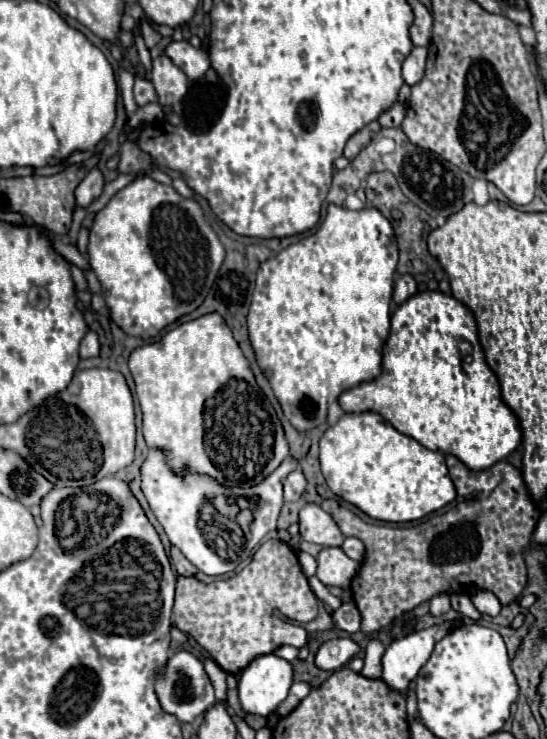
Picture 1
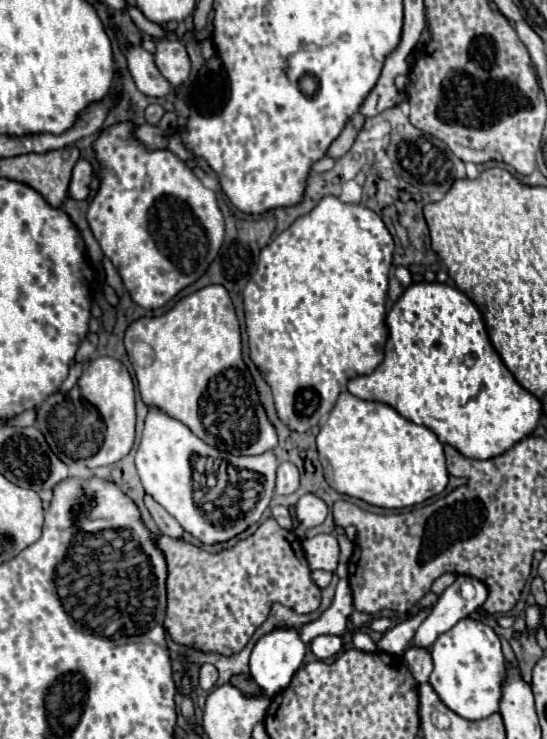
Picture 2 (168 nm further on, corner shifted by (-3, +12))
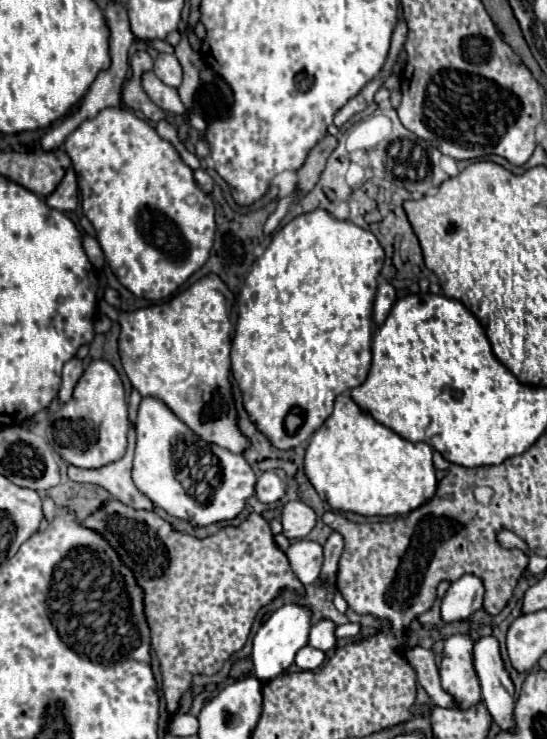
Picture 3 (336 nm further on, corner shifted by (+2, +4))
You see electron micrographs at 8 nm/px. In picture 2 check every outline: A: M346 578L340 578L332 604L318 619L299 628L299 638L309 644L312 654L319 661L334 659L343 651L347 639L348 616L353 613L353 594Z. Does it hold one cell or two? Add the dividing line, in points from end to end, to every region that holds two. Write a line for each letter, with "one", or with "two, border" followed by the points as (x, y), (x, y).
A: two, border (345, 636), (336, 633), (322, 633), (309, 645)

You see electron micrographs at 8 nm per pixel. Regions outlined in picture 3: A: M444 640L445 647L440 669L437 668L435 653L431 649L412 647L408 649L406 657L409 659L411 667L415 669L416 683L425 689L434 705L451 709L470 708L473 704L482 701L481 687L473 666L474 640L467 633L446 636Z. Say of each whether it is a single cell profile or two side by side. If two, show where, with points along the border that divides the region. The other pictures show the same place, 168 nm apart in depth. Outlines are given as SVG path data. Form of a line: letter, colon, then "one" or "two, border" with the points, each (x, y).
A: two, border (439, 669), (440, 685), (457, 700), (460, 706)

